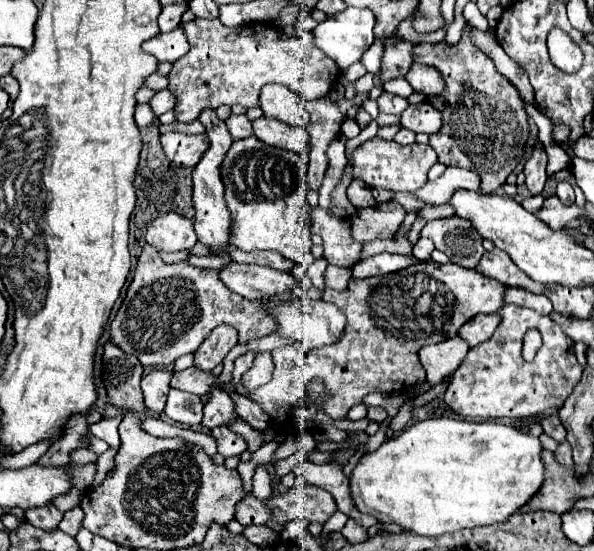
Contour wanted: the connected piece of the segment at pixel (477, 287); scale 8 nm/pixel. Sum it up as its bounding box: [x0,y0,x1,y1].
[237,262,507,423]

